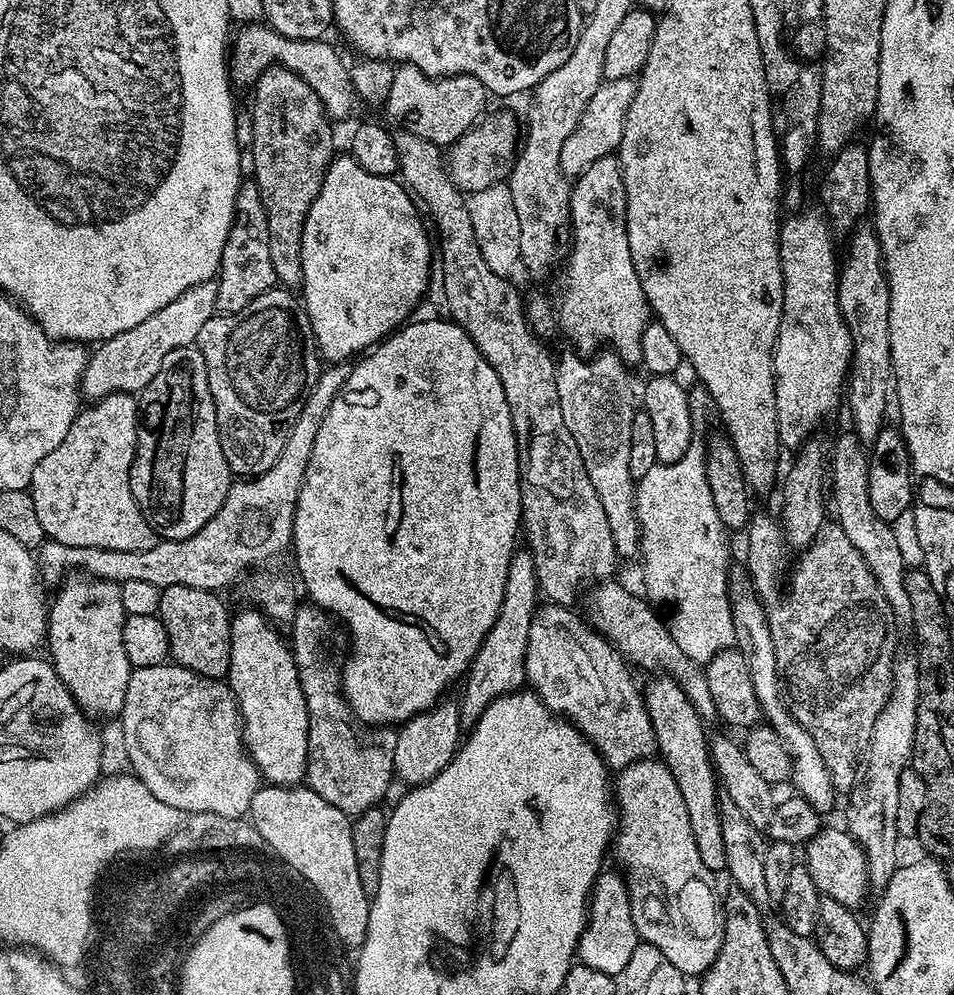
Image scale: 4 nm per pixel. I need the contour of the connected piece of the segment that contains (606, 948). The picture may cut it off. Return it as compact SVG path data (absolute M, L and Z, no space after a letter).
M601 871L592 887L588 902L588 924L584 927L578 945L578 960L594 970L602 970L602 974L610 974L616 978L622 970L626 970L626 962L630 962L630 954L634 954L641 939L634 926L627 879L619 871L608 871Z

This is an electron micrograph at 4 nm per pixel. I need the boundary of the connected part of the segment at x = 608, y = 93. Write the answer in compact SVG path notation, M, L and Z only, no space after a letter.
M633 78L621 80L605 79L600 89L586 102L586 110L582 110L582 118L562 146L560 165L565 176L575 178L580 176L590 165L598 162L598 158L613 155L622 142L622 134L626 130L626 110L630 110L630 102L634 102L637 81Z

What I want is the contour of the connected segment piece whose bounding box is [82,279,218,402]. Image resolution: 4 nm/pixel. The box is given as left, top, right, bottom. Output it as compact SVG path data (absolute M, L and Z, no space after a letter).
M215 279L190 286L190 290L183 292L177 300L171 300L166 306L162 306L158 314L150 314L146 322L134 326L134 330L126 330L111 340L103 341L97 347L100 349L93 351L88 359L82 381L83 399L95 402L115 392L139 394L152 381L154 374L158 374L170 350L195 345L198 330L206 326L210 317L217 315L217 298L218 286Z

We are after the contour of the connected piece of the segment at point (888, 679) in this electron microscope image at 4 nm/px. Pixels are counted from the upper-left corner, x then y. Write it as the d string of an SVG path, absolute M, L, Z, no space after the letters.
M753 515L748 521L746 535L752 540L760 540L756 548L748 552L748 572L752 575L749 576L750 583L756 588L756 597L762 602L768 619L790 714L804 727L806 734L810 734L814 746L818 746L818 754L822 754L822 762L826 762L830 782L837 793L851 793L862 776L862 761L868 751L868 743L872 741L874 722L878 722L878 714L882 714L882 706L886 706L892 693L892 666L898 648L888 644L888 631L894 628L894 624L886 598L874 574L870 574L870 566L866 566L862 554L858 554L850 538L846 538L840 524L825 523L814 542L799 553L800 561L792 572L788 592L784 592L784 584L780 581L785 549L768 548L764 541L781 539L782 528L777 517Z

